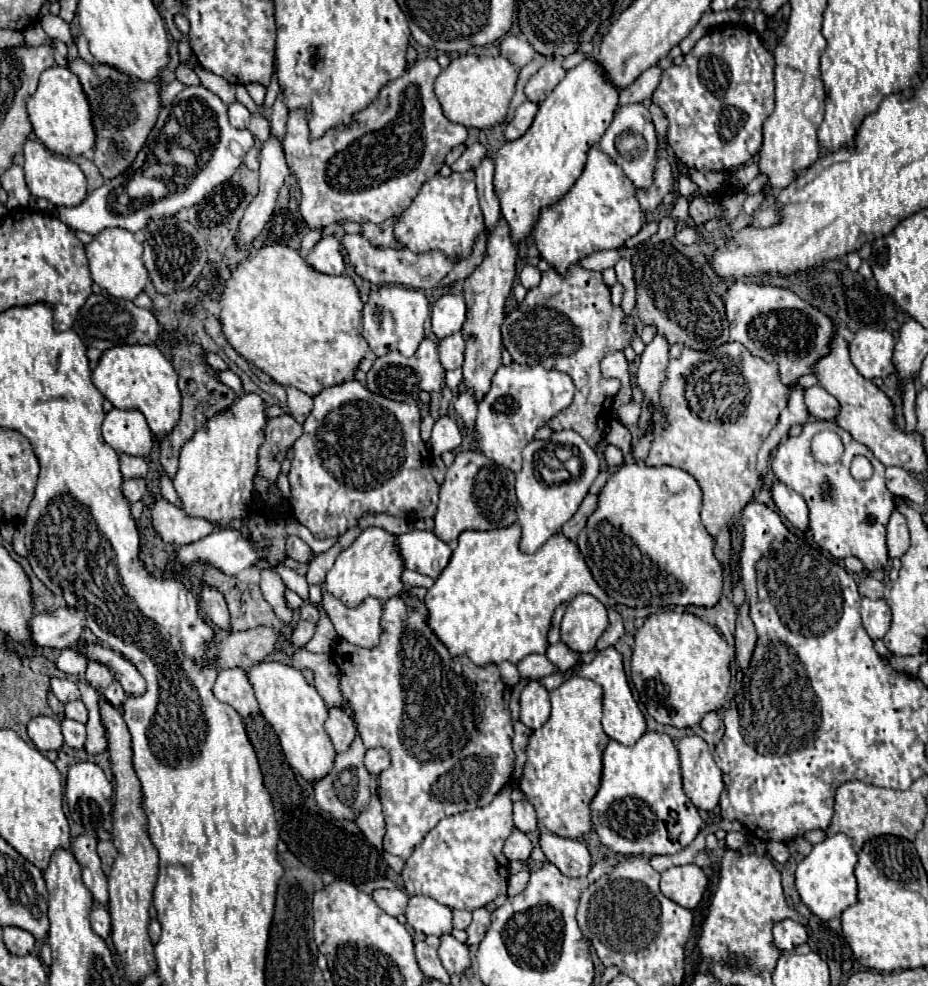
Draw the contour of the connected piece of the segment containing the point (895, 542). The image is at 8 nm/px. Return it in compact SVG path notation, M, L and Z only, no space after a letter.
M894 511L888 523L888 553L890 557L902 557L910 545L910 535L906 527L906 519L900 511Z

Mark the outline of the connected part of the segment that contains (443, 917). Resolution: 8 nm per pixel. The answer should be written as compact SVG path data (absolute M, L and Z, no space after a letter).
M410 897L406 909L408 925L424 935L446 935L452 931L452 909L432 897Z

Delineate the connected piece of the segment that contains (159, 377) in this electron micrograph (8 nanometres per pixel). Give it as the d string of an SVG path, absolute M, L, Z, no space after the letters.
M118 345L112 349L106 349L102 357L98 359L98 367L92 371L92 381L100 389L100 393L118 409L140 409L156 437L160 433L168 433L172 425L176 425L180 417L180 389L178 389L178 375L172 367L172 363L162 355L162 351L152 345Z

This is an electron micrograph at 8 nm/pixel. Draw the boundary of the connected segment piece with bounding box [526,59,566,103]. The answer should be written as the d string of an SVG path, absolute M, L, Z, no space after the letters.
M550 59L526 83L526 95L528 95L528 99L536 101L536 103L542 103L550 95L550 91L564 79L564 75L566 75L566 69L560 65L560 61Z

